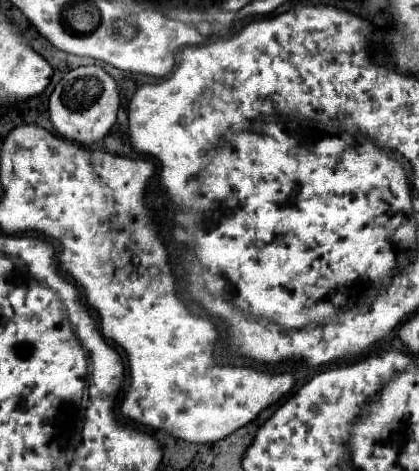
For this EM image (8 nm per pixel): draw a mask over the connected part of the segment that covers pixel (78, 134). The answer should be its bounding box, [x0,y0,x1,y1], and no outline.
[49,67,119,145]

